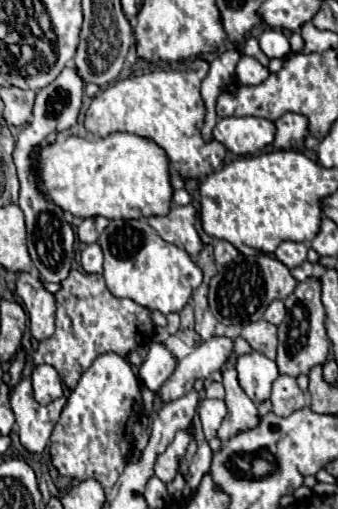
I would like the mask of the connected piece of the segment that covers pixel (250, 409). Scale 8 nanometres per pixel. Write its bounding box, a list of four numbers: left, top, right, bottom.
[217,365,259,439]

